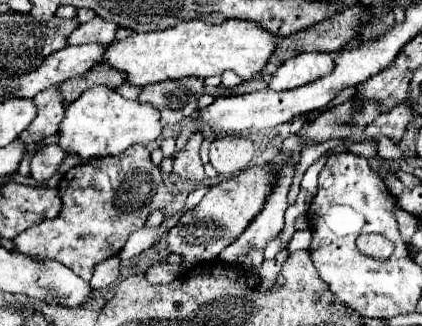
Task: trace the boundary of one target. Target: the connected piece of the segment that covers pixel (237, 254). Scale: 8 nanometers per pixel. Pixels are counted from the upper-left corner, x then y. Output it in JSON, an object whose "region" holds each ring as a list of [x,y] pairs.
{"region":[[[287,163],[281,171],[279,183],[273,189],[273,195],[269,195],[261,215],[257,215],[257,219],[253,219],[253,223],[247,227],[247,231],[241,233],[237,243],[231,243],[229,247],[225,247],[225,251],[221,251],[219,259],[223,263],[241,265],[245,255],[251,249],[265,249],[267,243],[281,233],[283,215],[287,209],[287,193],[289,193],[293,175],[295,175],[295,165]]]}

